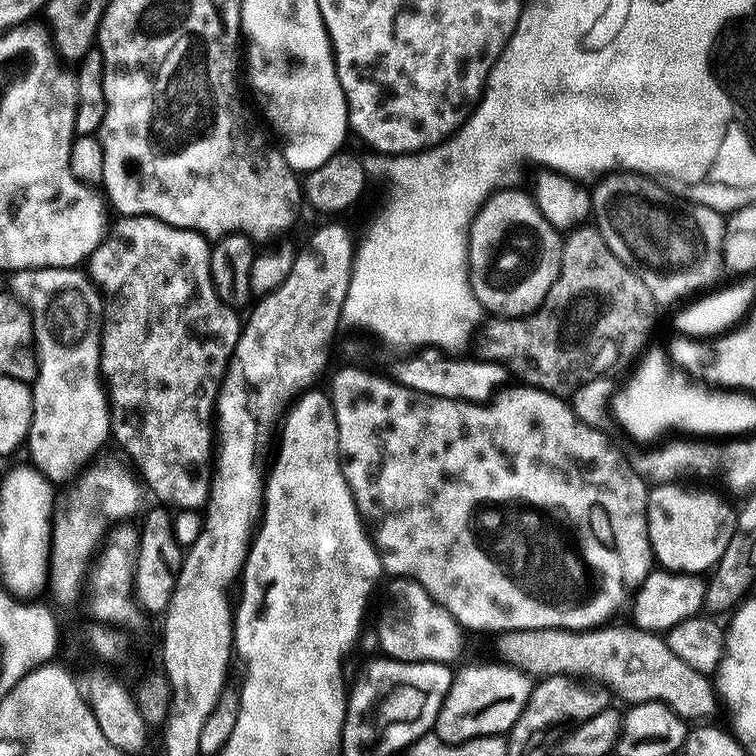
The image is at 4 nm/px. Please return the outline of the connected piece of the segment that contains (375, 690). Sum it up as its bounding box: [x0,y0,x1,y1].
[340,658,454,749]

